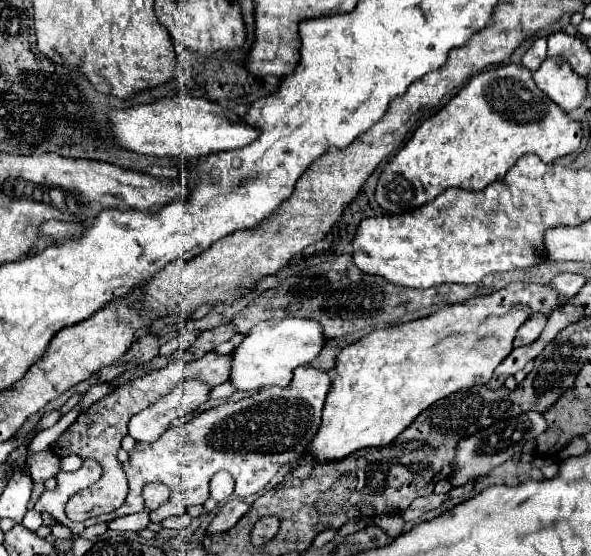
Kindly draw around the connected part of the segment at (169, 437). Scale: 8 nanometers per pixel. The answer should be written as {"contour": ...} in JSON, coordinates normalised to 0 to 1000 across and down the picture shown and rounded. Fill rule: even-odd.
{"contour":[[[506,660],[496,671],[496,682],[486,696],[459,696],[442,700],[438,707],[408,718],[401,725],[381,725],[364,736],[343,739],[327,750],[313,764],[286,768],[266,793],[259,797],[232,797],[222,808],[218,829],[208,836],[218,858],[218,890],[212,905],[164,933],[151,933],[140,941],[113,941],[110,937],[110,905],[130,883],[161,869],[171,858],[171,844],[164,829],[147,826],[137,844],[124,851],[100,847],[96,851],[96,879],[76,883],[59,905],[59,919],[86,923],[103,944],[117,948],[124,962],[134,962],[137,951],[157,941],[184,941],[198,930],[239,923],[245,915],[242,876],[249,869],[276,869],[286,876],[289,890],[283,905],[259,915],[252,923],[255,937],[272,941],[283,930],[306,926],[327,908],[340,908],[354,897],[354,865],[357,858],[381,844],[398,858],[398,890],[415,897],[421,890],[438,887],[465,851],[489,833],[503,833],[519,818],[519,804],[530,793],[540,764],[550,714],[560,700],[560,678],[533,660]]]}

